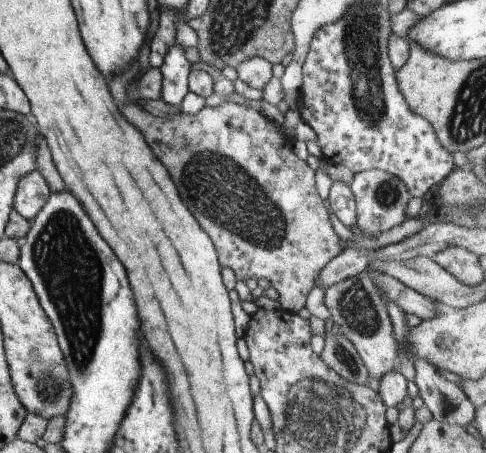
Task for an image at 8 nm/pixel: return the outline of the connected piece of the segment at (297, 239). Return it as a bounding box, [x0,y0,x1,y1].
[121,101,347,314]

